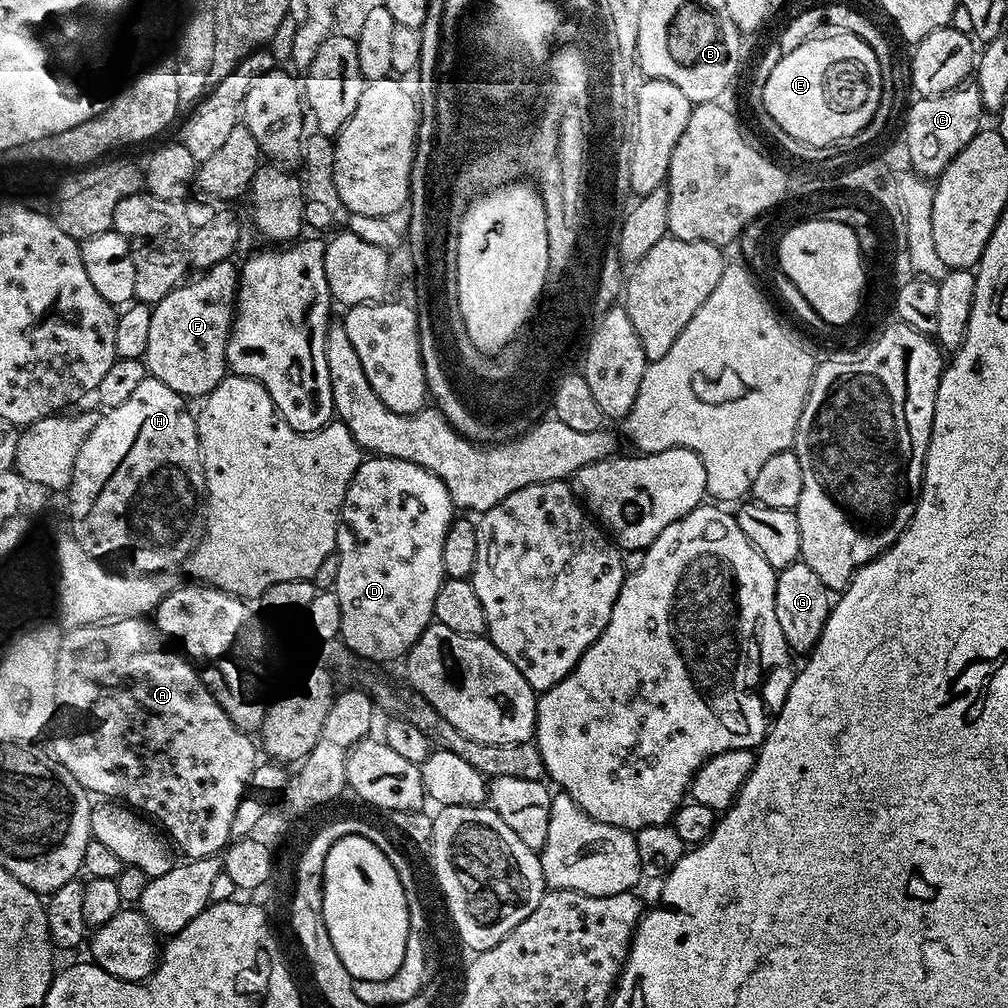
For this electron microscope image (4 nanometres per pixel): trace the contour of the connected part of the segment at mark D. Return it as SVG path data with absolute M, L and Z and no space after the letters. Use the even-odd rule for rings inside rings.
M373 455L371 458L361 459L354 478L350 478L350 486L346 486L346 498L340 507L340 521L336 527L336 550L334 555L338 558L338 578L334 591L338 598L338 606L342 606L342 626L339 639L346 647L364 660L385 662L407 657L408 651L418 642L418 638L428 629L434 620L434 598L438 598L438 590L444 585L445 574L442 566L442 542L446 540L446 530L454 519L454 505L446 486L430 470L418 466L414 462L394 460L390 456Z

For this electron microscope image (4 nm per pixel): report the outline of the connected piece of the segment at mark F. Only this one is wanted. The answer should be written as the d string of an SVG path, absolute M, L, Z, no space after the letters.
M232 260L218 262L213 268L201 271L197 280L189 279L181 283L153 307L150 339L146 341L142 357L144 366L147 375L158 378L158 382L166 382L166 386L170 386L170 390L174 390L179 396L203 398L215 390L218 382L224 380L228 363L228 335L232 329L238 291L238 268L234 265Z

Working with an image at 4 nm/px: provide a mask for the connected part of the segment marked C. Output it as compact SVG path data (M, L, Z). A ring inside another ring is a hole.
M965 82L953 92L941 96L916 98L908 108L908 117L904 120L902 137L909 147L911 171L925 178L939 178L950 166L954 157L963 150L966 142L982 131L980 115L985 115L980 91L975 83Z

